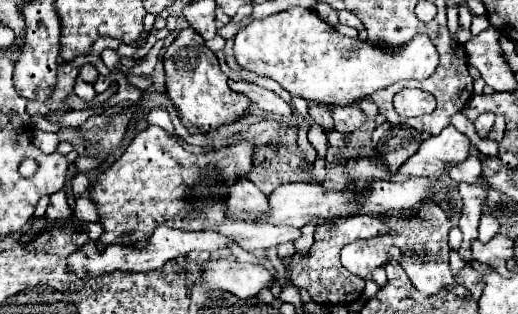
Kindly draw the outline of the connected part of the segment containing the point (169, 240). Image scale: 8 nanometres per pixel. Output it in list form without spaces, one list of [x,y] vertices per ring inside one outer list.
[[[157,226],[155,232],[147,238],[147,246],[143,250],[133,248],[133,246],[119,246],[119,244],[107,246],[105,252],[97,252],[97,248],[95,248],[95,256],[87,254],[85,250],[75,250],[67,258],[67,272],[77,274],[79,278],[85,278],[85,274],[103,276],[103,274],[111,274],[111,272],[117,272],[117,270],[151,272],[151,270],[161,268],[165,262],[169,262],[177,256],[185,256],[191,250],[215,252],[217,248],[225,248],[225,246],[229,246],[229,238],[225,238],[217,232],[183,232],[183,230],[175,230],[175,228],[169,228],[169,226]]]

